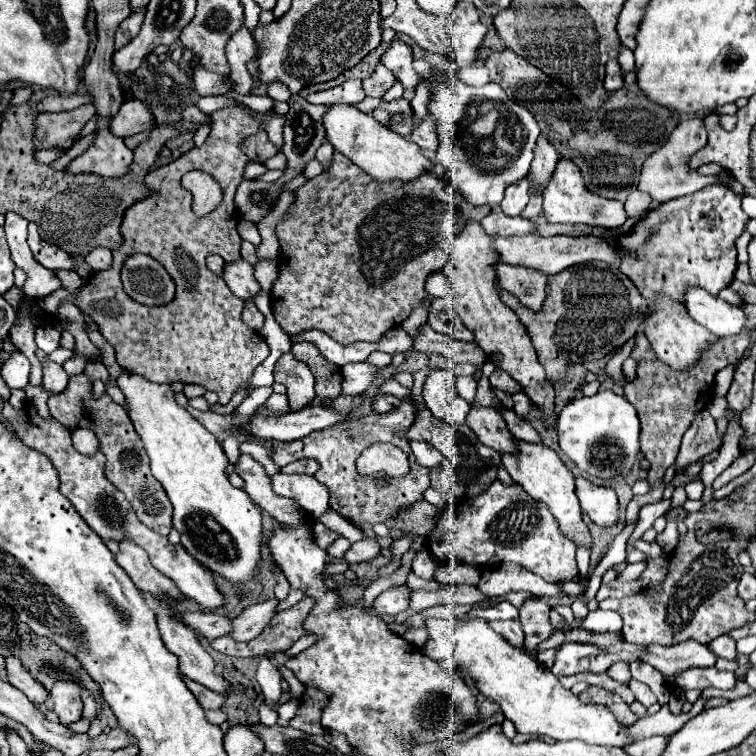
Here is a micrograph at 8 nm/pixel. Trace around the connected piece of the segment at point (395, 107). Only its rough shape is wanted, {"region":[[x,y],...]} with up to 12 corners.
{"region":[[407,98],[381,102],[373,118],[401,136],[417,124]]}

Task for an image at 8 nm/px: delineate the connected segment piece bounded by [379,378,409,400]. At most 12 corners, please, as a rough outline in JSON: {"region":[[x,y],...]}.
{"region":[[385,380],[379,386],[379,392],[393,394],[399,400],[407,396],[407,388],[403,388],[395,380]]}

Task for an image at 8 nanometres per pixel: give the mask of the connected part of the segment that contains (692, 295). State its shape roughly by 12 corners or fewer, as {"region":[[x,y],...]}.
{"region":[[687,288],[689,316],[717,336],[735,336],[745,314],[703,288]]}

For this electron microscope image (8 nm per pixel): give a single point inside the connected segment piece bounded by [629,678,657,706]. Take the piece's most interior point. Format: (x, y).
(642, 692)

